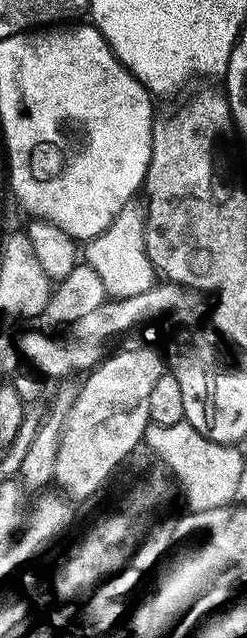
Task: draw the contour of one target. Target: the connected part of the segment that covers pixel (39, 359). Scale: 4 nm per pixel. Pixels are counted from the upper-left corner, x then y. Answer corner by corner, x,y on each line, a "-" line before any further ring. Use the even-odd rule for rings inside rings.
159,281
146,291
127,298
107,300
96,312
88,312
88,316
73,321
66,338
53,338
42,330
30,330
18,338
18,350
34,362
33,369
39,375
54,378
53,380
69,379
76,370
87,371
107,357
106,345
130,334
133,330
142,330
145,326
154,326
159,322
162,326
182,326
190,322
198,314
202,306
203,295
193,286
182,286
179,282

